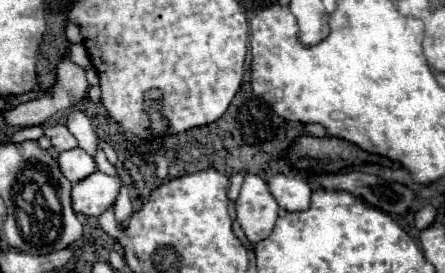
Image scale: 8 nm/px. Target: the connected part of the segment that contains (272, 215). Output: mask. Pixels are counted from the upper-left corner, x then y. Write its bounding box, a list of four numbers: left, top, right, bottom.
[236,174,278,244]

